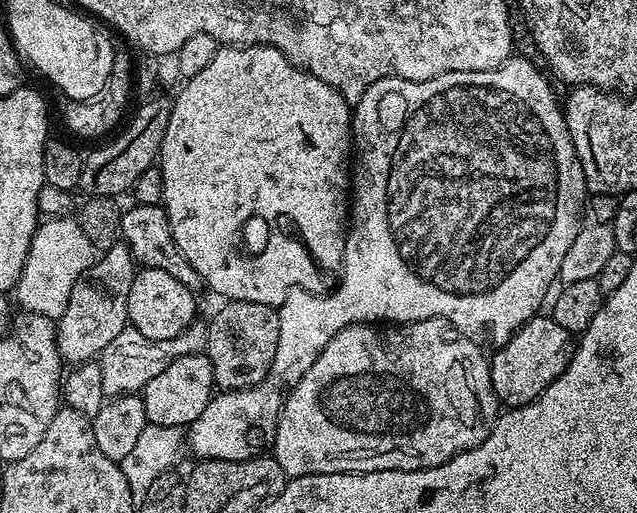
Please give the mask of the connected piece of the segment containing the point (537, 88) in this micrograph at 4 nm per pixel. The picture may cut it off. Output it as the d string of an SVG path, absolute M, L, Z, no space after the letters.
M511 58L487 72L445 72L431 80L405 80L399 76L386 76L377 80L366 88L366 93L353 105L352 144L356 149L358 165L354 172L352 168L352 207L348 212L344 258L336 287L325 294L295 290L286 295L286 301L278 308L280 342L276 346L276 358L272 358L270 372L253 388L219 391L208 402L208 406L204 406L204 414L200 414L200 418L196 418L196 422L188 428L188 448L195 452L195 457L207 460L247 460L263 455L274 443L274 431L278 429L284 393L298 383L299 378L312 366L312 362L316 362L324 346L332 342L334 335L350 324L411 324L414 320L442 316L452 322L452 326L460 330L460 334L472 338L476 343L486 346L491 340L494 346L501 346L514 337L514 332L520 325L526 324L536 315L550 283L556 280L564 254L568 246L572 246L574 236L578 233L578 211L582 208L582 199L588 196L588 189L578 156L570 141L570 132L566 129L563 105L554 97L549 82L528 61Z

